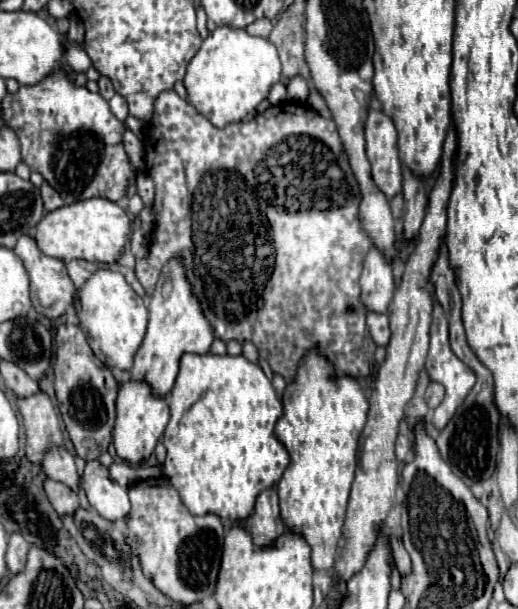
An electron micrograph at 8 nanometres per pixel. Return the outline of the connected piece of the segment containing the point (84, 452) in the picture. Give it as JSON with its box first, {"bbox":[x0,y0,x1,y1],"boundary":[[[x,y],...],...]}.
{"bbox":[54,325,118,459],"boundary":[[[60,325],[56,333],[58,353],[54,363],[54,387],[56,387],[56,399],[60,403],[60,413],[64,419],[64,425],[68,429],[68,435],[74,443],[76,453],[86,459],[98,459],[100,453],[108,449],[112,443],[112,429],[114,429],[114,401],[118,393],[118,383],[112,375],[112,371],[96,359],[92,353],[88,339],[84,331],[78,325]]]}

